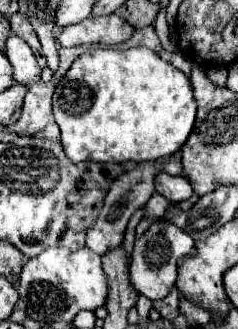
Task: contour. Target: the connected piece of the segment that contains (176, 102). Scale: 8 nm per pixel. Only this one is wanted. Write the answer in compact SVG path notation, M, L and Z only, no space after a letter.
M88 48L86 52L80 54L80 58L74 60L74 64L66 72L66 76L56 86L52 106L54 106L54 118L56 118L56 122L60 126L60 132L62 132L64 152L72 162L82 162L82 160L94 160L94 162L148 162L148 160L168 158L168 156L182 150L184 142L188 140L188 136L194 128L194 120L196 120L196 100L192 96L192 86L190 86L188 76L182 74L178 68L174 68L170 62L164 62L156 52L152 52L148 48L128 48L128 50Z

